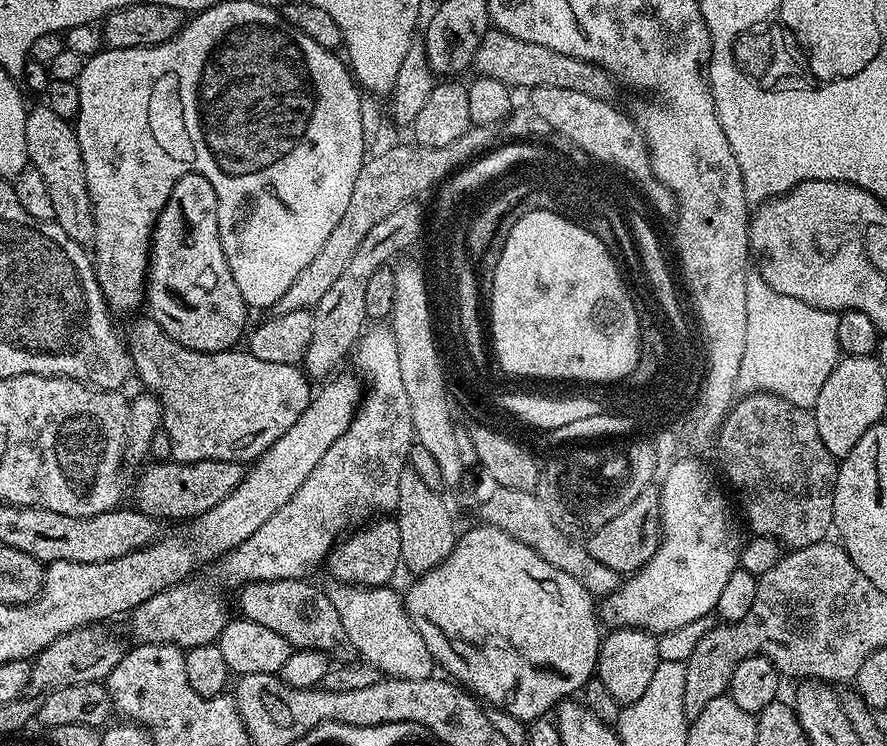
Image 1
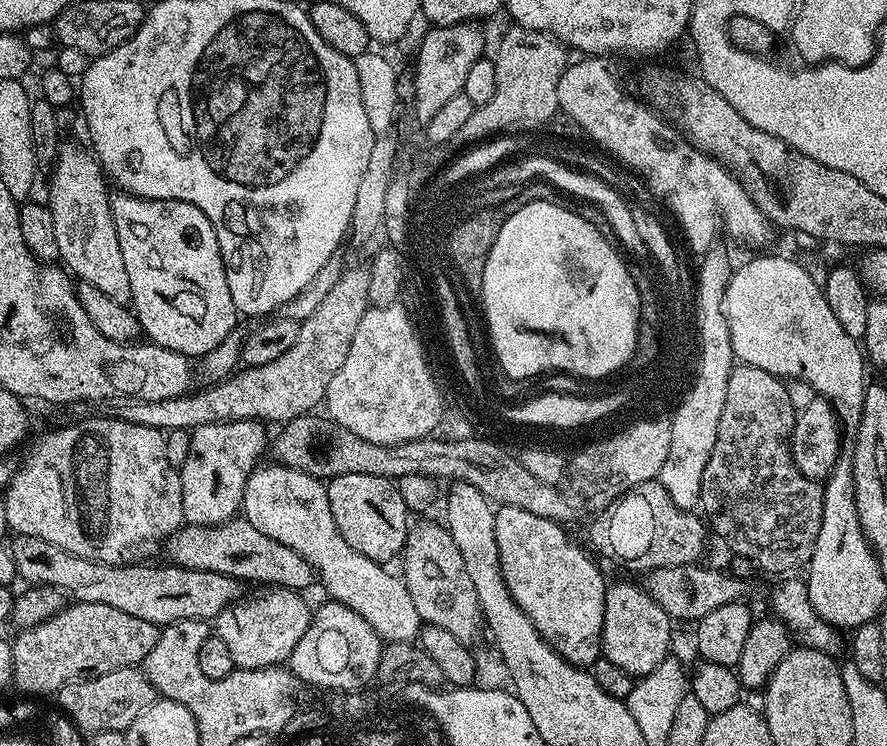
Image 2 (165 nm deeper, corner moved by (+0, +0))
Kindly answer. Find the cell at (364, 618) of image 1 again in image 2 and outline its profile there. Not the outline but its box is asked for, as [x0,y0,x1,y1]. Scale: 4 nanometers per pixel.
[242,462,422,644]

